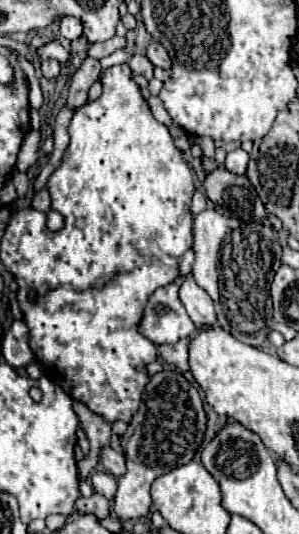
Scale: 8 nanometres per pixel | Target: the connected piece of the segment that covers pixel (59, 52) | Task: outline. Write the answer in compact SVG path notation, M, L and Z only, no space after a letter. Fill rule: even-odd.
M50 40L50 42L46 42L44 46L40 46L40 48L36 50L36 54L38 54L40 60L54 58L54 60L58 60L58 62L66 62L70 52L68 52L68 50L66 50L58 40Z

